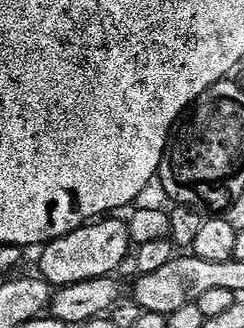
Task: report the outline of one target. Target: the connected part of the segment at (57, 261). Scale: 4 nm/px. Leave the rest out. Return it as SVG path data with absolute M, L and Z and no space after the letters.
M112 215L107 219L97 219L82 226L81 229L70 231L65 237L47 242L39 250L39 253L41 252L39 276L53 287L59 287L59 285L74 287L90 279L113 276L117 272L115 269L127 257L129 260L134 249L127 224L116 217L119 216Z

